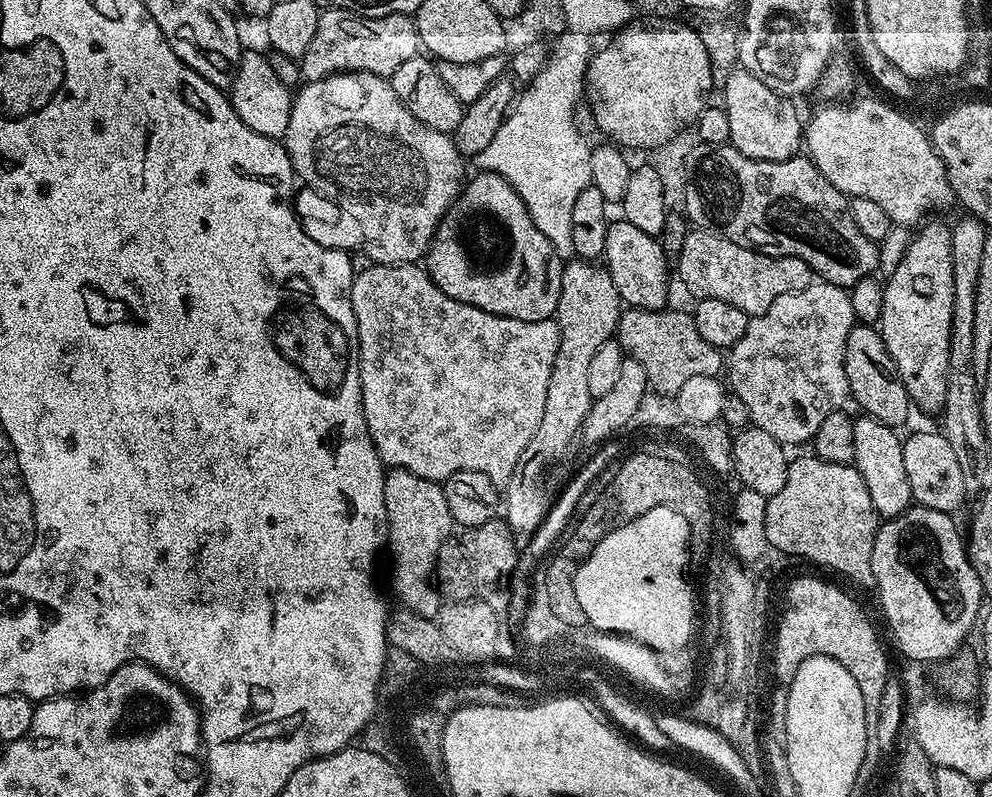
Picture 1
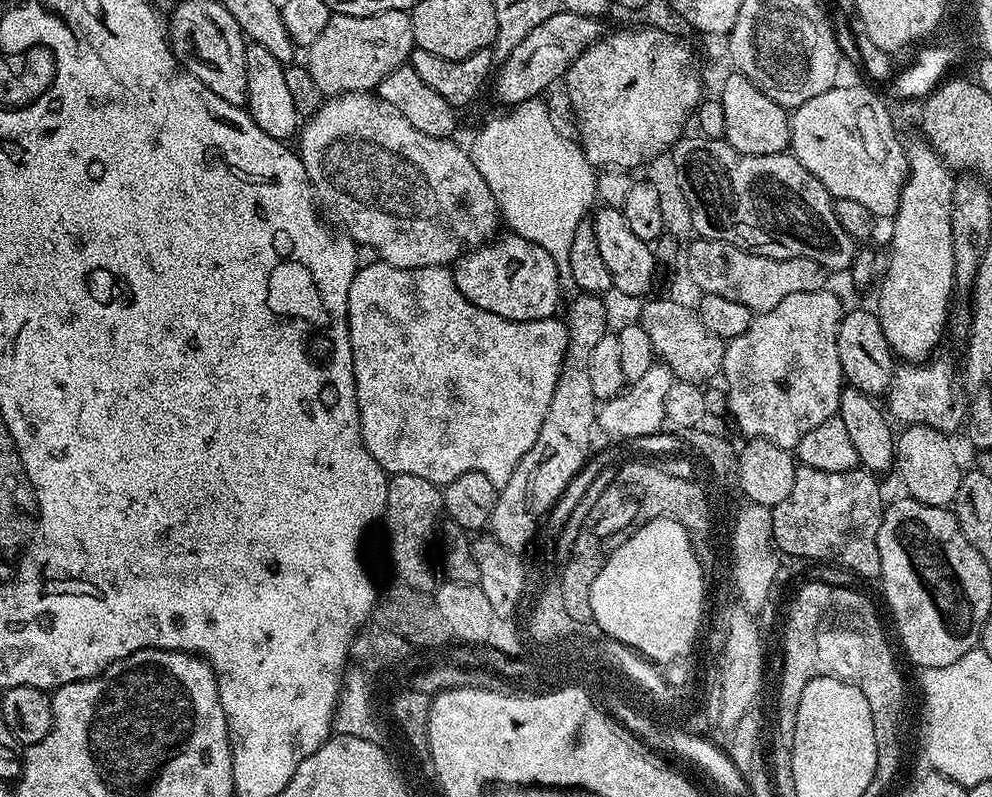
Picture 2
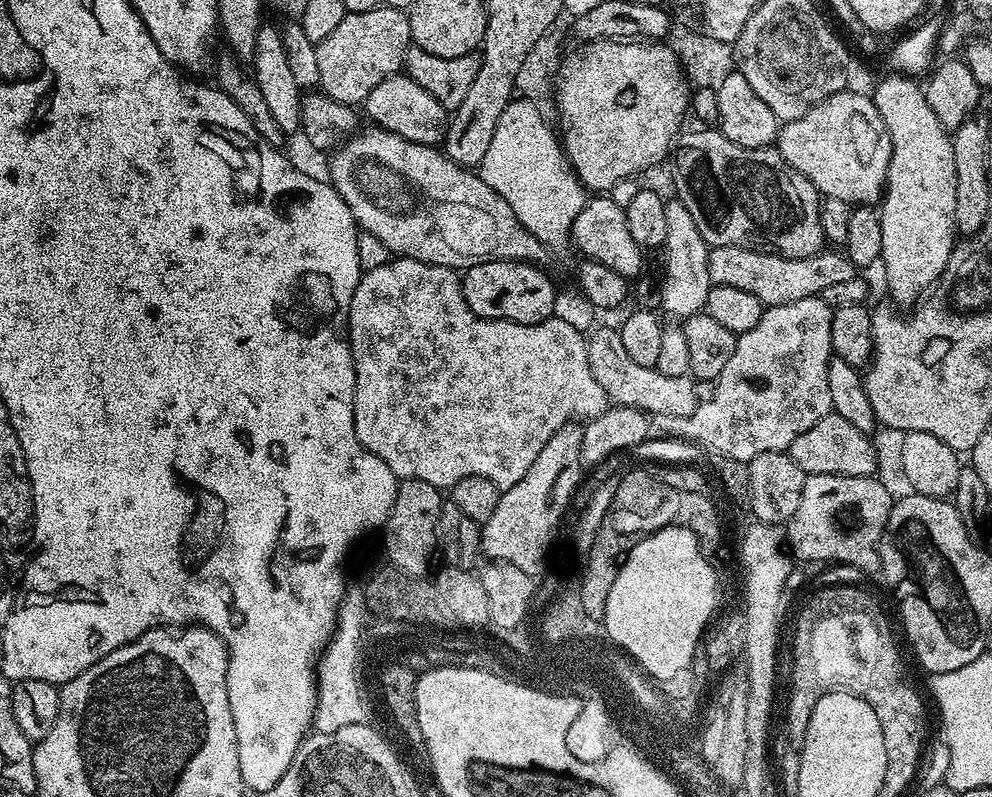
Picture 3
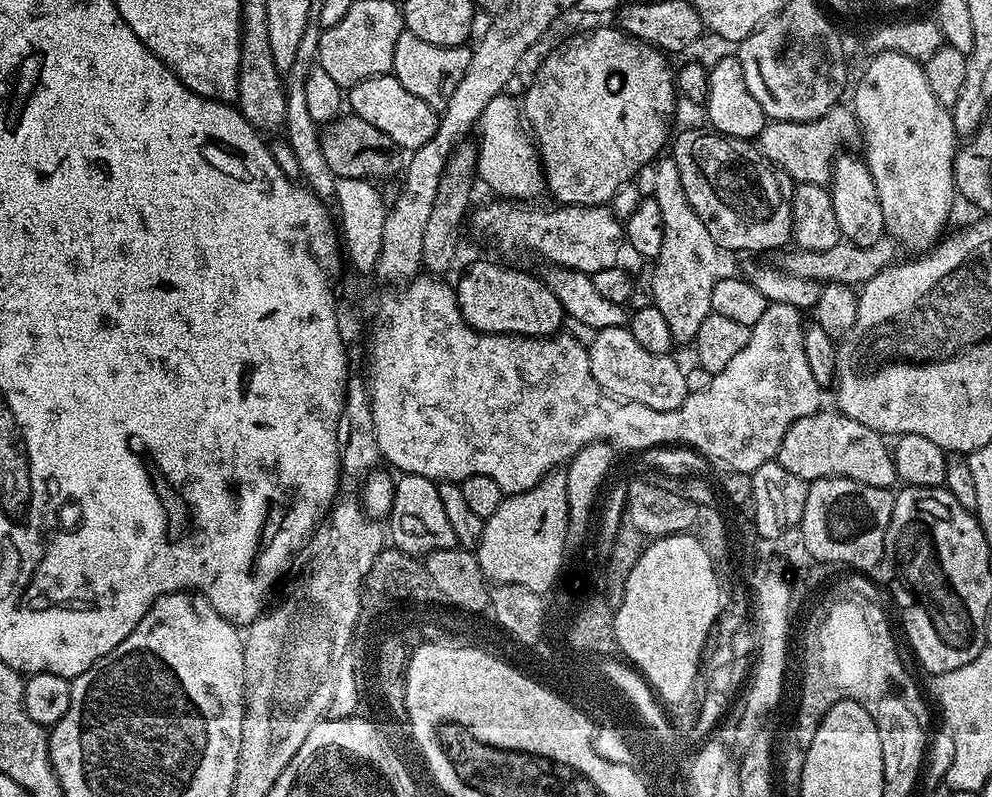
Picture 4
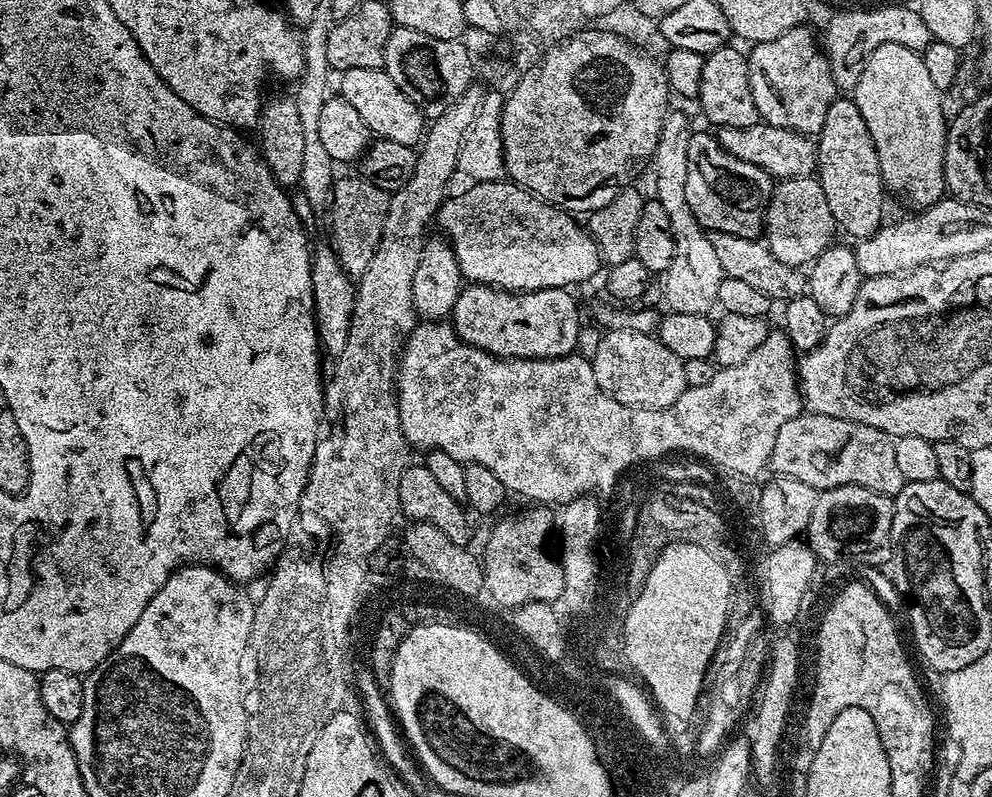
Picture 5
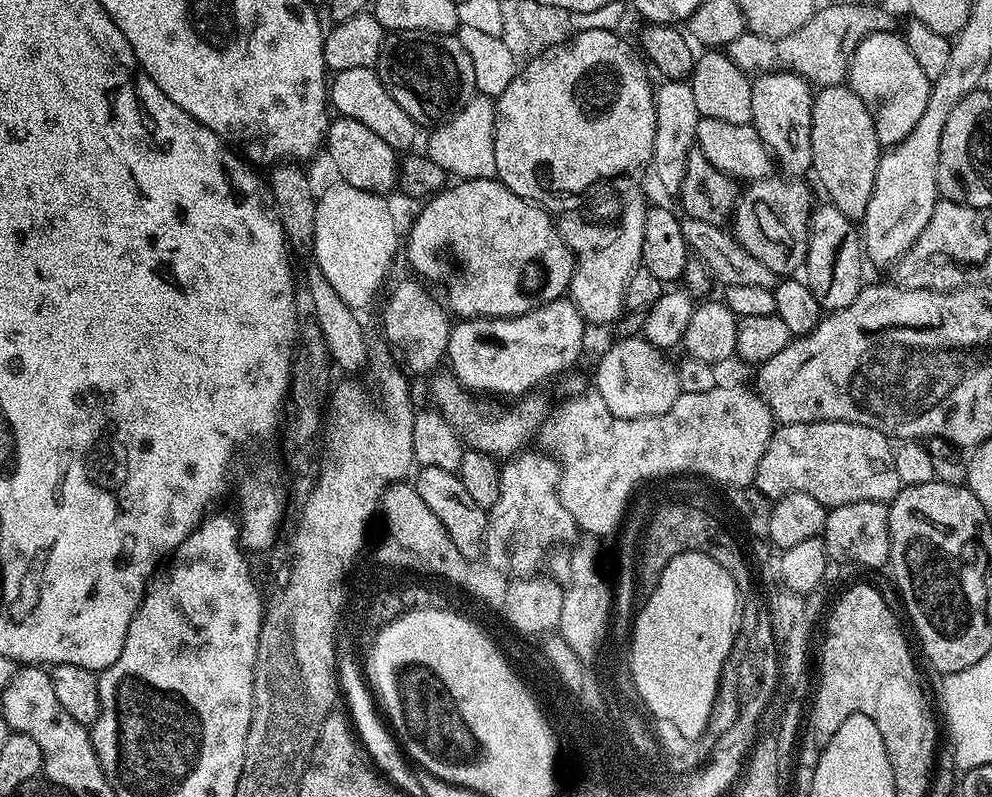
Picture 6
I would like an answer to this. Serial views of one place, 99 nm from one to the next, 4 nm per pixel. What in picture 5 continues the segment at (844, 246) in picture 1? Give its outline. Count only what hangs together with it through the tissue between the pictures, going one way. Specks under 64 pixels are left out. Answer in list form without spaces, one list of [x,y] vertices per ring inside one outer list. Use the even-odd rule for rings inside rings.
[[[693,131],[690,138],[690,150],[686,150],[686,202],[690,202],[690,210],[694,210],[694,218],[709,233],[736,234],[738,238],[757,239],[764,231],[764,213],[768,210],[768,200],[774,187],[773,177],[758,166],[750,166],[750,162],[742,162],[742,158],[734,158],[734,154],[720,147],[720,141],[708,132]]]

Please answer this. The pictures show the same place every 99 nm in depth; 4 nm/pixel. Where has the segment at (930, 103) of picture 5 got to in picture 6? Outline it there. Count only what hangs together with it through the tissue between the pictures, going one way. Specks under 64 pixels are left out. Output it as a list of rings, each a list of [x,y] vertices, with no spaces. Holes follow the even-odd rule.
[[[895,31],[875,32],[860,43],[848,68],[846,84],[872,109],[874,130],[884,146],[900,144],[910,130],[918,126],[918,118],[922,118],[922,110],[926,110],[932,89],[926,74],[922,74],[922,66],[918,66],[914,54],[910,54],[910,46],[906,46],[903,35]]]

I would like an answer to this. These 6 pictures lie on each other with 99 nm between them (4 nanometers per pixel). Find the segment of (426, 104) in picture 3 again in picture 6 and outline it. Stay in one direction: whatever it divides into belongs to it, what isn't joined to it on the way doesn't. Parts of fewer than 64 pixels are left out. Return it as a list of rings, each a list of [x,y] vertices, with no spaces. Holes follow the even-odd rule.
[[[355,68],[335,73],[330,80],[330,104],[339,115],[354,118],[362,122],[362,126],[374,130],[374,134],[378,134],[382,142],[394,149],[408,148],[416,140],[418,125],[414,118],[410,118],[410,114],[406,114],[406,110],[402,110],[402,106],[398,106],[386,86],[382,86],[375,68]]]

